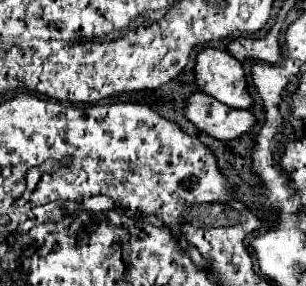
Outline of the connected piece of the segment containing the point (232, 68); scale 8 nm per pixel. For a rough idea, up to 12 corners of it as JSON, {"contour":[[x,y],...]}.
{"contour":[[212,47],[196,55],[194,77],[204,93],[248,109],[242,65]]}

